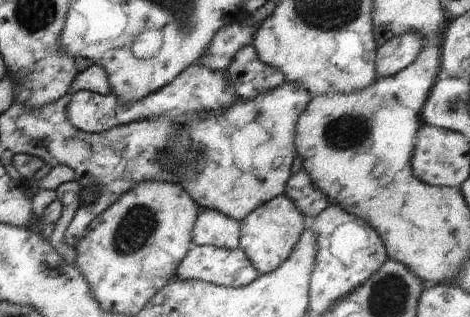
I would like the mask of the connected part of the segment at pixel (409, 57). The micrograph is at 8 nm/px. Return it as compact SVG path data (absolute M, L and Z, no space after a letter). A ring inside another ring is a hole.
M419 32L394 35L376 50L376 74L379 78L395 76L417 60L423 46L425 38Z

